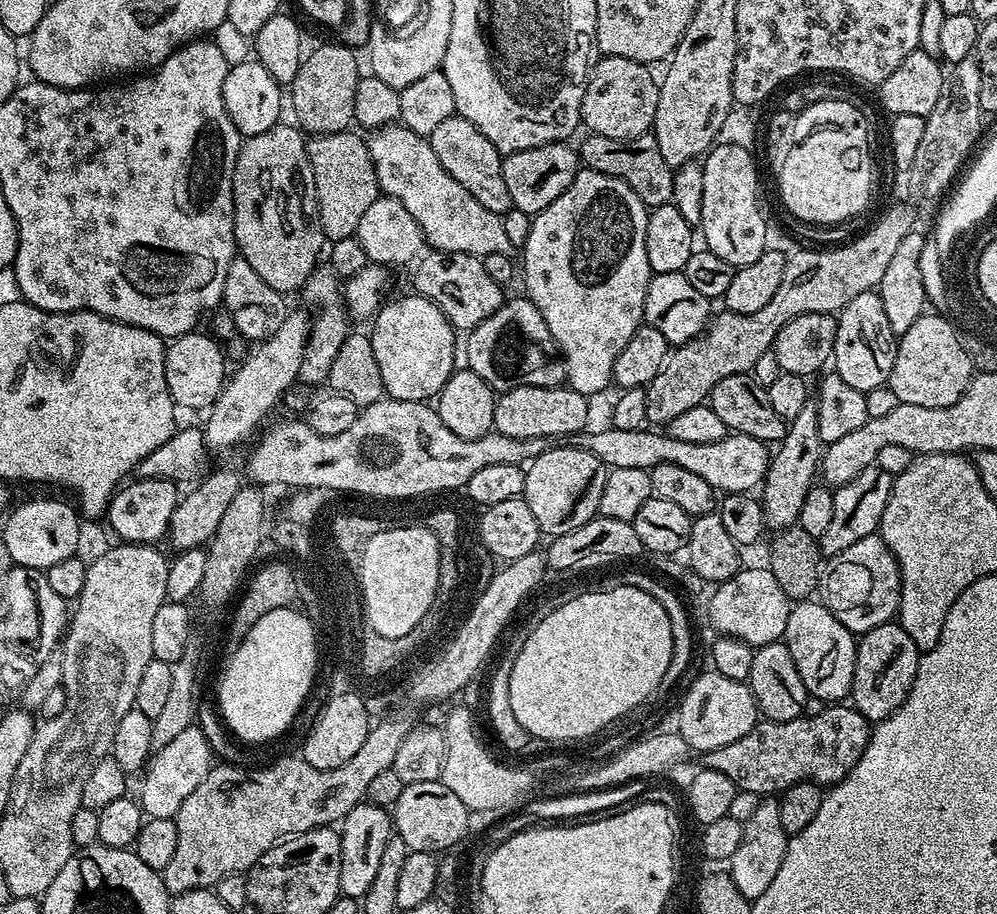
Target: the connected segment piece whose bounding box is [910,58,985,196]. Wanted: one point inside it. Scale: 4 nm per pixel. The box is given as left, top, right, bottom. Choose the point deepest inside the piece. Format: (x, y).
(952, 128)

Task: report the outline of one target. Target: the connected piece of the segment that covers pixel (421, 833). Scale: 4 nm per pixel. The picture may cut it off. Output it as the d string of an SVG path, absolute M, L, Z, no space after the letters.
M439 779L404 785L402 794L398 794L398 802L390 809L390 815L395 835L406 842L409 852L444 854L467 834L470 810L458 798L458 794L454 794L454 790Z

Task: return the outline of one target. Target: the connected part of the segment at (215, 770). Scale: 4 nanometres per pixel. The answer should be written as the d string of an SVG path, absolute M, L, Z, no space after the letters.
M380 718L369 727L366 742L354 753L354 758L334 770L318 770L310 766L299 755L281 755L261 768L239 768L233 764L217 763L202 778L198 787L190 793L190 798L182 802L178 814L174 817L178 826L178 846L174 850L174 858L164 867L164 885L169 894L188 892L192 888L211 889L223 876L230 872L247 873L280 841L300 836L315 828L326 828L344 819L354 806L358 806L368 795L370 781L382 770L392 767L394 754L402 742L402 738L410 731L410 724L404 720L388 720Z

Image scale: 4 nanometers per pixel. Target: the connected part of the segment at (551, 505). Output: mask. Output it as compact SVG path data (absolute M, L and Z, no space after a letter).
M550 446L538 459L527 465L524 477L526 486L522 498L534 513L541 533L553 538L578 530L584 523L597 517L608 469L593 452L585 448Z

